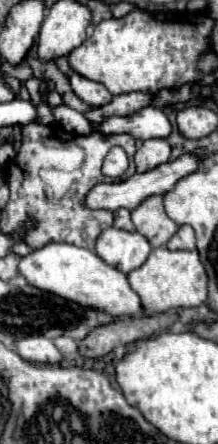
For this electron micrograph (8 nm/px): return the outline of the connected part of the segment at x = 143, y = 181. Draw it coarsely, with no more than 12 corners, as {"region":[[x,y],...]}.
{"region":[[182,155],[126,181],[94,185],[84,205],[136,209],[196,171],[198,157]]}

